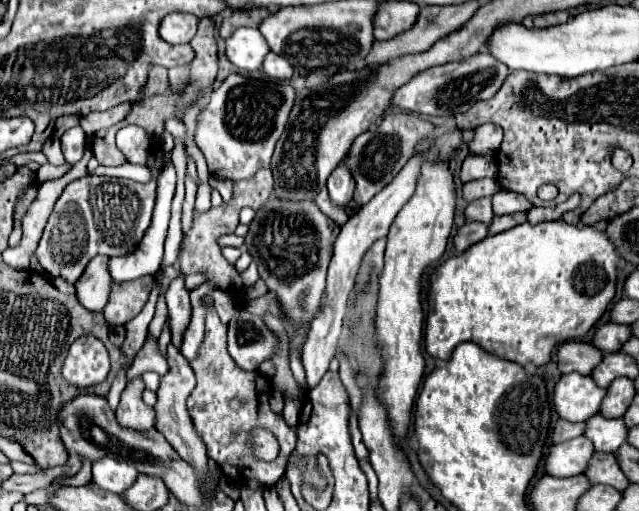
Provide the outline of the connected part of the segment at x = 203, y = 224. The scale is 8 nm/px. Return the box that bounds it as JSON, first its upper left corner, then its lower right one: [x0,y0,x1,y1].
[180,204,242,292]

